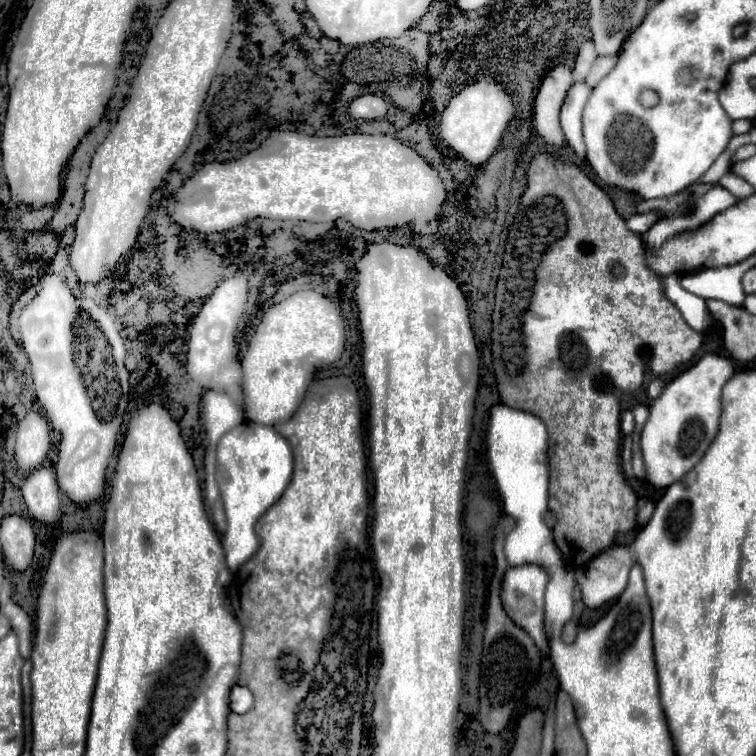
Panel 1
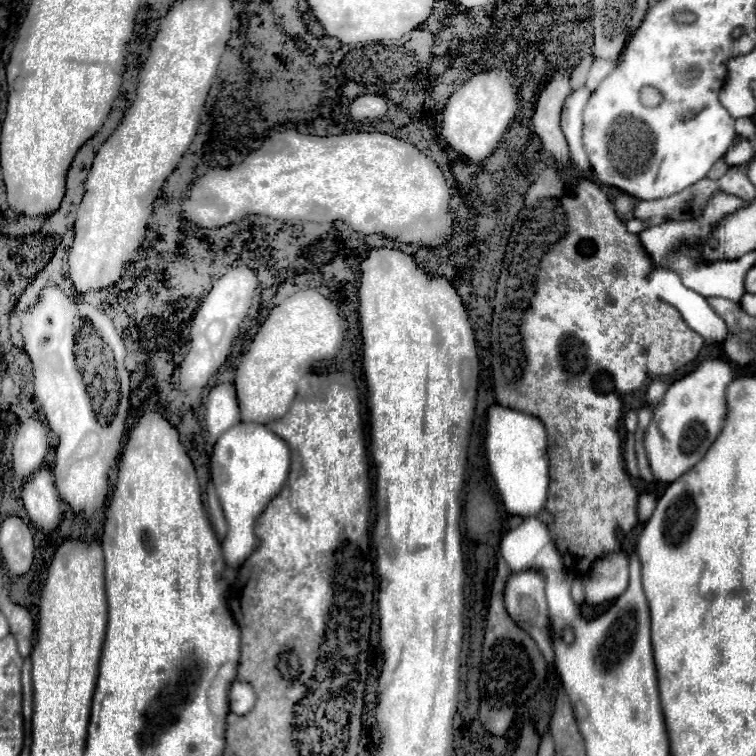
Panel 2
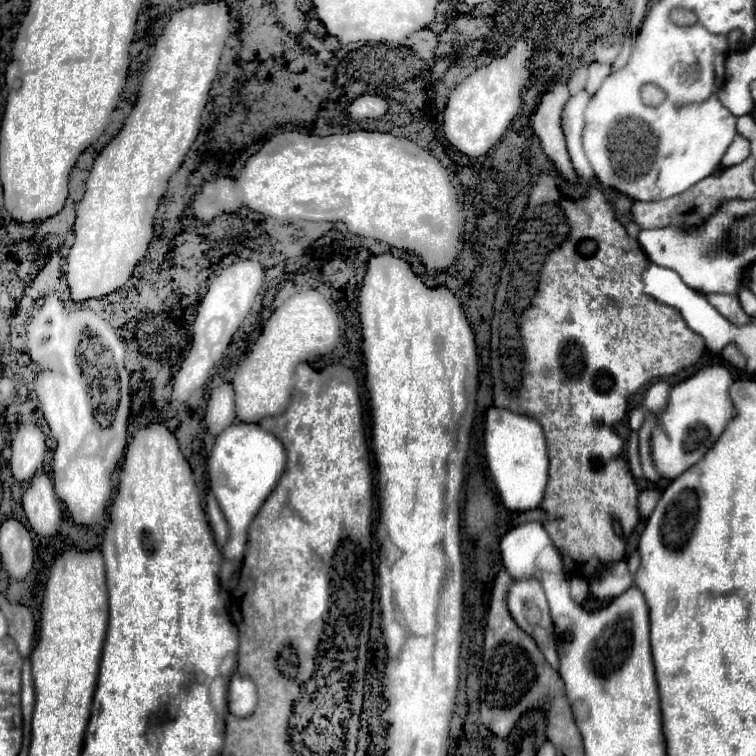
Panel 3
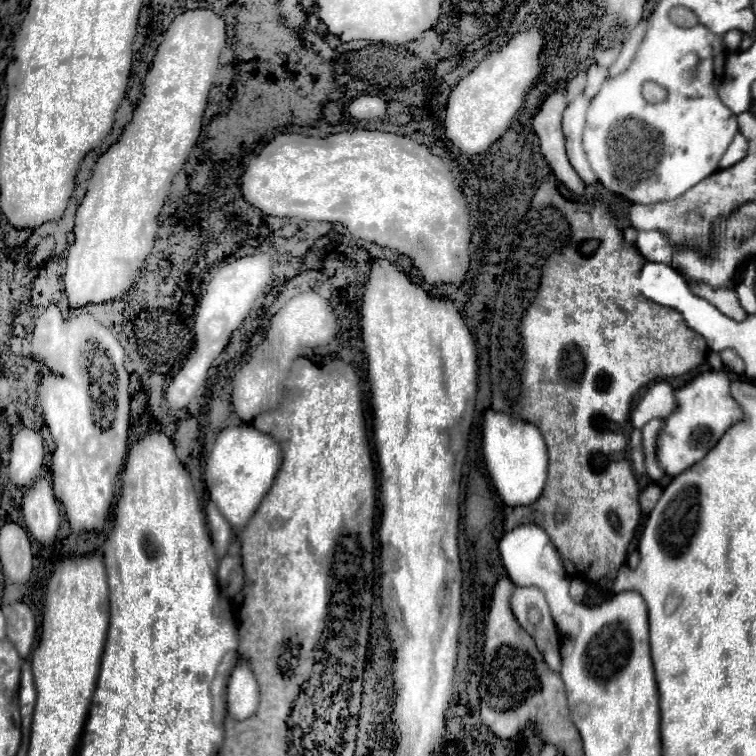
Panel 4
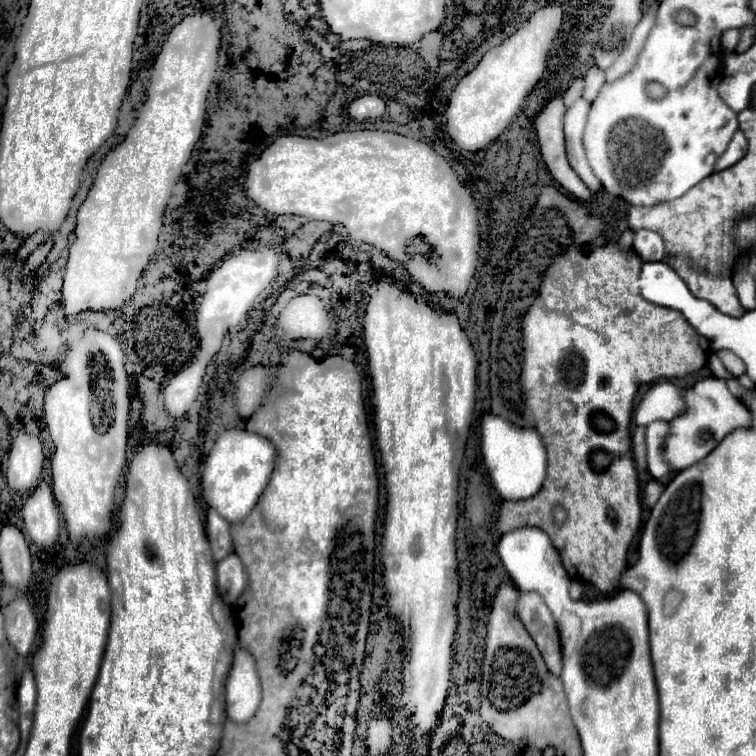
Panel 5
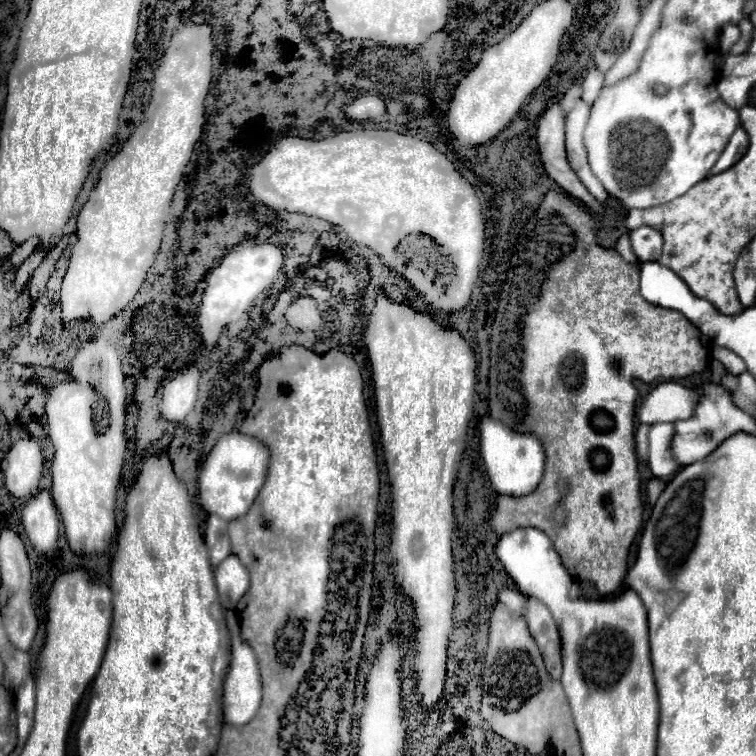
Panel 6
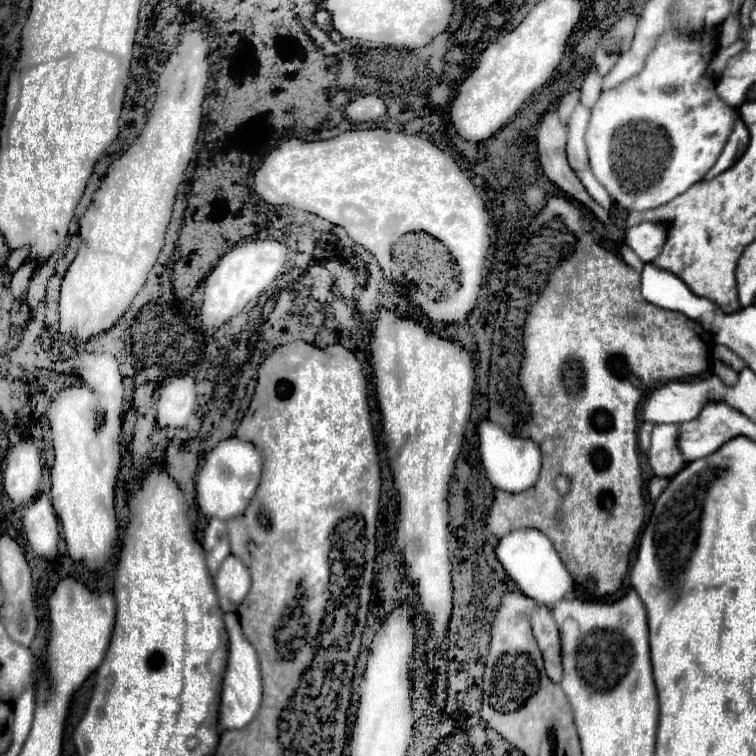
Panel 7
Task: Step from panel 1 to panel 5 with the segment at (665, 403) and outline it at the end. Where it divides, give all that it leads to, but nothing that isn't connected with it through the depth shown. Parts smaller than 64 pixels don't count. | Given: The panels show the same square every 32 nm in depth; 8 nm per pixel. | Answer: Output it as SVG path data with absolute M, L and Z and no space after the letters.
M716 376L700 378L698 382L694 382L690 388L684 390L684 398L688 406L686 414L676 416L668 422L670 432L664 442L664 460L670 464L674 474L682 472L684 468L692 466L694 462L710 454L730 430L738 426L750 426L748 412L734 400L724 378L716 378Z

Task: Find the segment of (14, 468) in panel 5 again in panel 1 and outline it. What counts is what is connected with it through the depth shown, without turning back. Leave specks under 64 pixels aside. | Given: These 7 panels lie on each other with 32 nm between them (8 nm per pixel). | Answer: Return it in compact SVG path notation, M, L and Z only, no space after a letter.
M28 410L26 416L20 420L18 434L16 434L16 462L18 470L26 474L30 468L38 468L38 464L44 462L52 438L50 438L52 426L48 418L44 418L38 410Z

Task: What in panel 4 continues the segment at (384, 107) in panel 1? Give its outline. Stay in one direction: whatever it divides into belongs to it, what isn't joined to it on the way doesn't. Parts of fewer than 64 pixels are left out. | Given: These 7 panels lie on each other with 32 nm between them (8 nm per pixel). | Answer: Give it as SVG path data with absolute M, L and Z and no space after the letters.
M360 96L356 98L348 108L346 112L358 120L358 122L364 122L364 120L376 120L376 118L382 118L386 114L386 102L378 96Z

